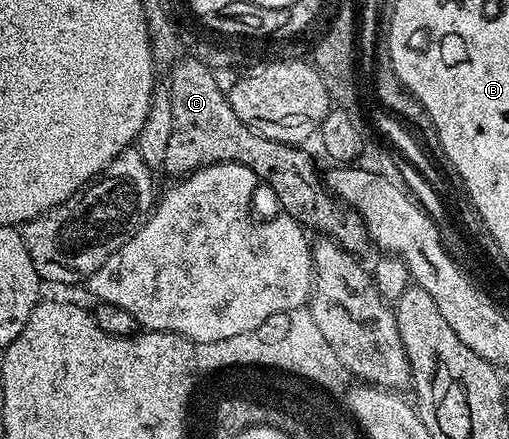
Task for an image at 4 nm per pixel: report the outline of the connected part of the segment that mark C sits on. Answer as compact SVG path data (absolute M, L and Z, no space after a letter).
M183 63L176 68L173 112L175 123L170 130L170 142L166 142L163 166L163 171L169 172L172 178L186 177L211 164L241 164L254 170L257 181L276 195L277 202L284 207L281 209L287 215L309 229L317 228L320 234L335 240L351 256L363 257L363 252L370 248L364 220L353 208L342 206L341 201L329 195L321 169L316 169L307 147L283 144L253 125L242 122L227 99L220 97L212 77L200 64Z

